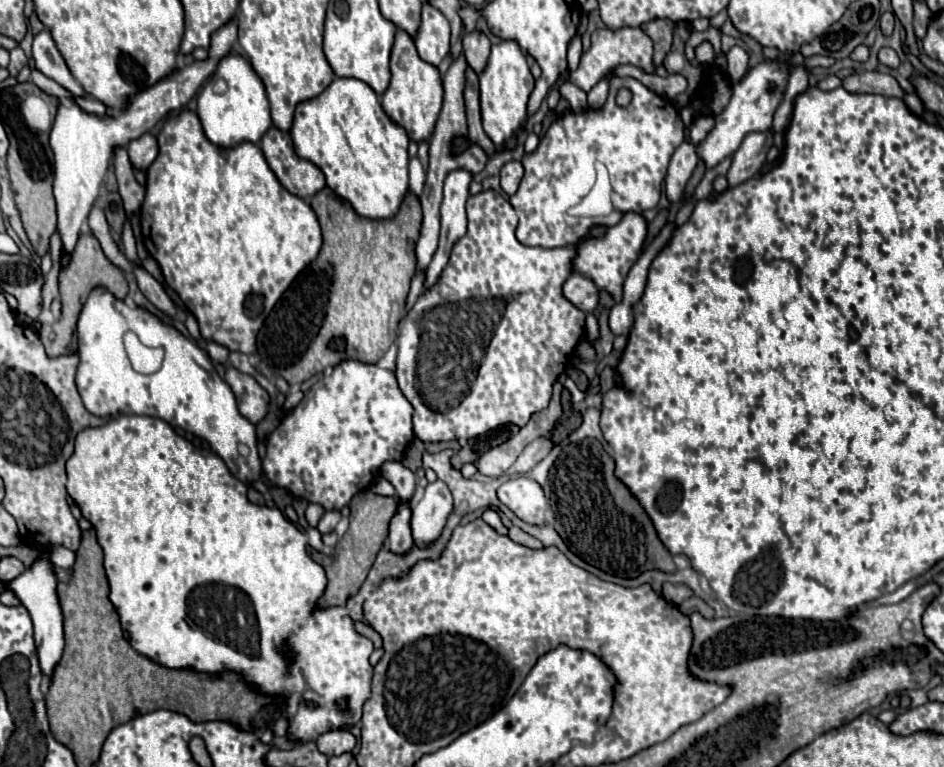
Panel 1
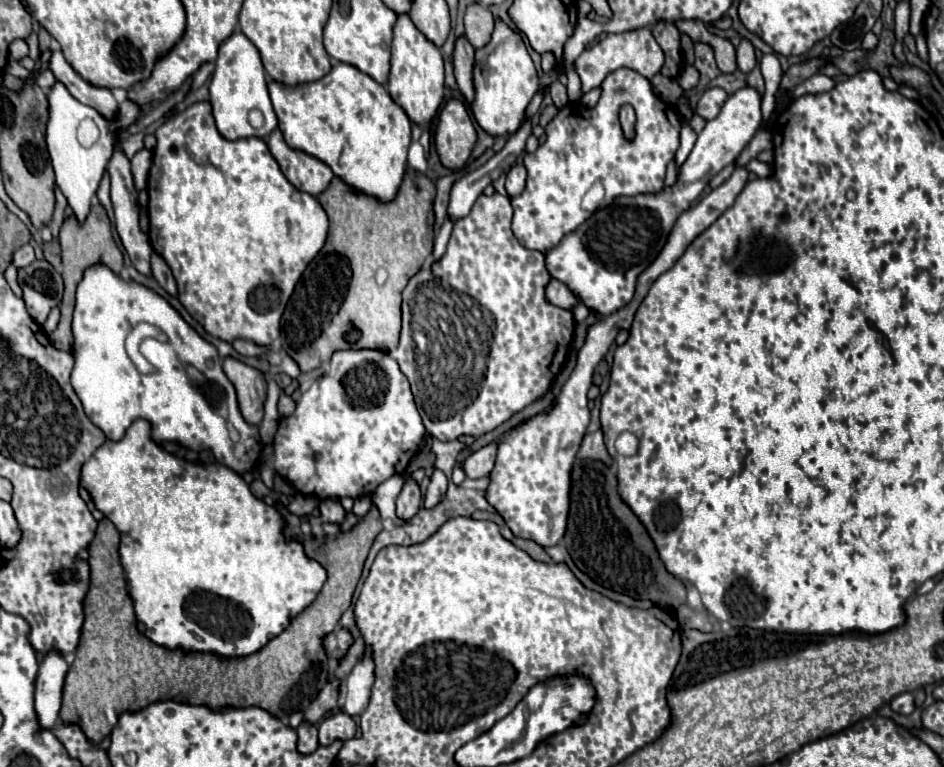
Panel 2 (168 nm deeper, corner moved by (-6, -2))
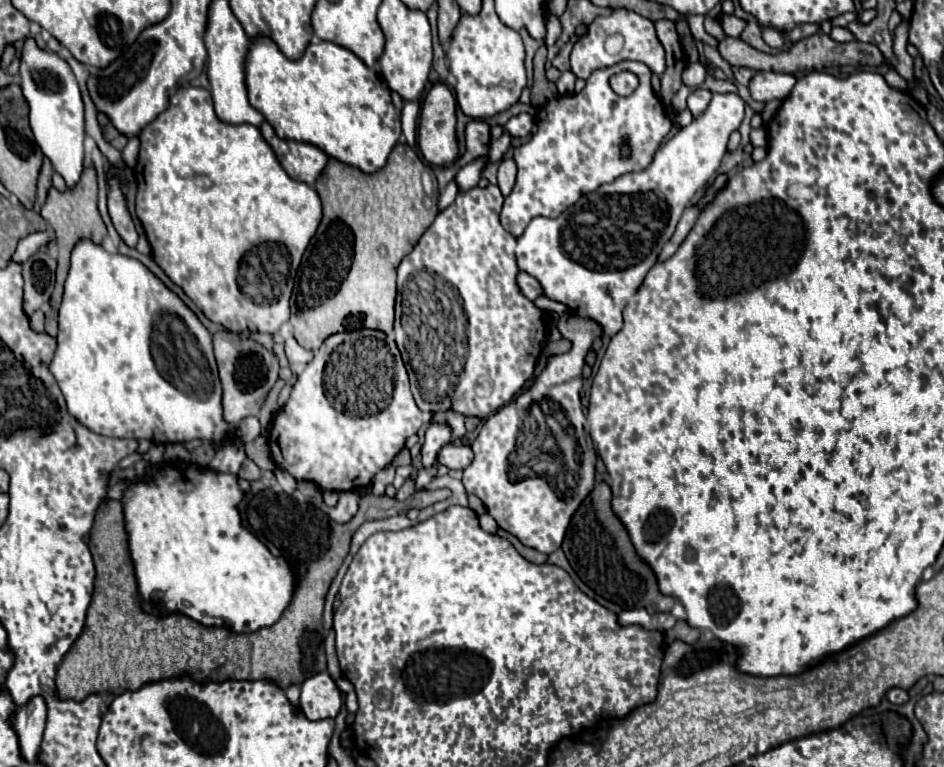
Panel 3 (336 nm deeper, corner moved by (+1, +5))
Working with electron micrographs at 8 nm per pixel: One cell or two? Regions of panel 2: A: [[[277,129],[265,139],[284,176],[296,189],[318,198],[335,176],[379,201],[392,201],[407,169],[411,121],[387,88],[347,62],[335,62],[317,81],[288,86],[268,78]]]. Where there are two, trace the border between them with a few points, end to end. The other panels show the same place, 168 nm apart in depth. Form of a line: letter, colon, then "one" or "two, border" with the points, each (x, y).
A: two, border (278, 128), (283, 140), (291, 148), (303, 150), (319, 158), (332, 171), (334, 176)

